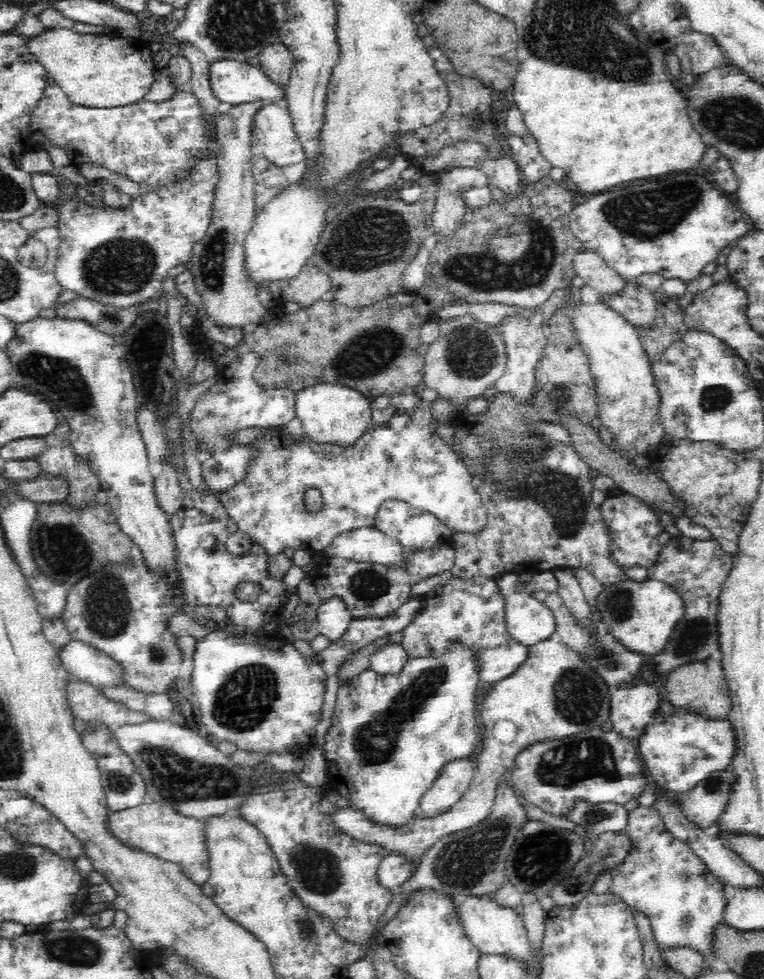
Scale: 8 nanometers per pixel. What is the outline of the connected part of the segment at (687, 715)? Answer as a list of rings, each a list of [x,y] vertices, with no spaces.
[[[675,707],[663,722],[646,726],[637,743],[651,783],[670,795],[688,790],[715,770],[727,769],[735,753],[735,736],[727,719],[711,719],[682,707]]]

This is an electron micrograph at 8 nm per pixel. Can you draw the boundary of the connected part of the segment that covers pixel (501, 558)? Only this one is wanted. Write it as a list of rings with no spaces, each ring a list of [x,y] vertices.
[[[542,435],[538,437],[544,445],[542,448],[535,448],[531,444],[513,444],[510,441],[497,442],[498,446],[488,450],[481,466],[481,475],[479,478],[476,476],[475,483],[475,489],[486,509],[486,526],[478,532],[455,532],[451,536],[452,548],[455,550],[455,563],[450,569],[452,577],[466,578],[477,574],[496,577],[509,572],[529,577],[557,567],[572,567],[586,569],[605,585],[630,580],[607,550],[609,536],[606,525],[591,499],[591,490],[594,488],[590,467],[568,444],[546,439]]]

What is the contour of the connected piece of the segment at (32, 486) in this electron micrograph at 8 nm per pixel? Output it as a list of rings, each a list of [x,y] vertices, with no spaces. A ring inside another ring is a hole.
[[[42,472],[36,479],[16,483],[16,491],[35,503],[60,502],[70,496],[70,481]]]

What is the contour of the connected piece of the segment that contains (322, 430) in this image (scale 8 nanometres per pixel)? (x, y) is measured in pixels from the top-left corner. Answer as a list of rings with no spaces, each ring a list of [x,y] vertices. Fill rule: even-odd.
[[[318,384],[297,392],[295,412],[312,441],[350,446],[372,427],[372,402],[358,390],[338,384]]]

